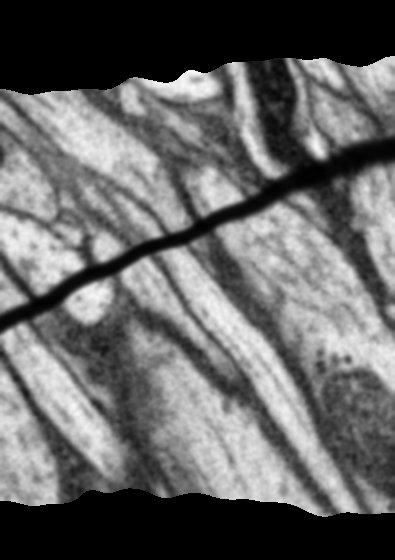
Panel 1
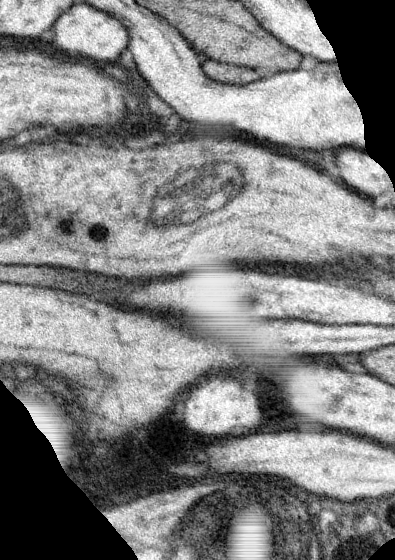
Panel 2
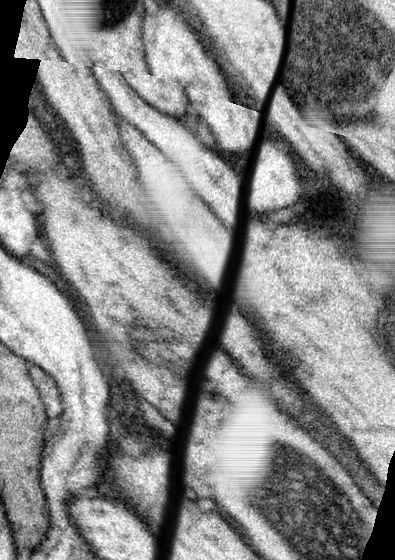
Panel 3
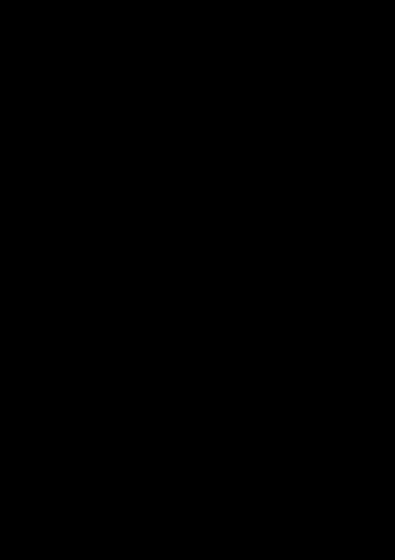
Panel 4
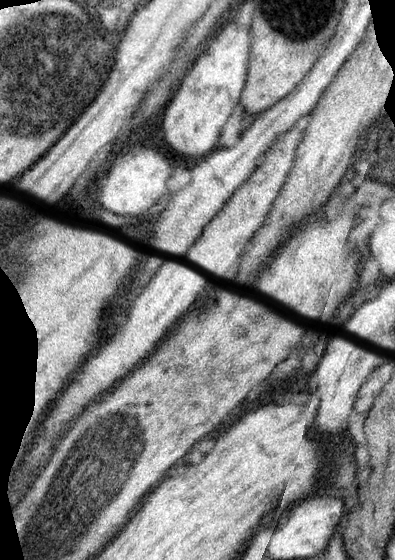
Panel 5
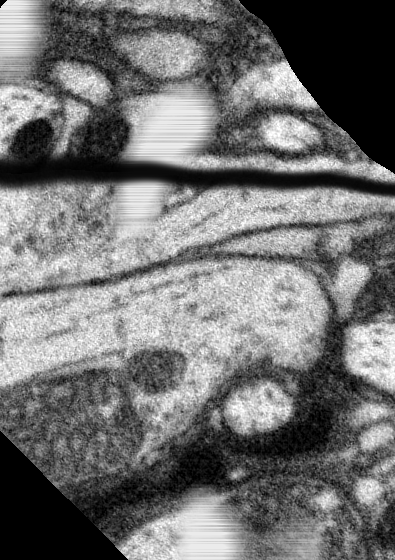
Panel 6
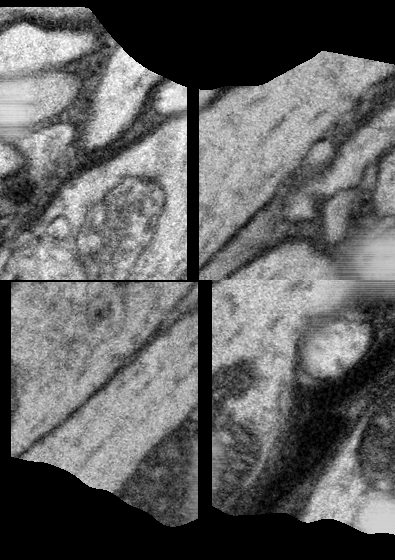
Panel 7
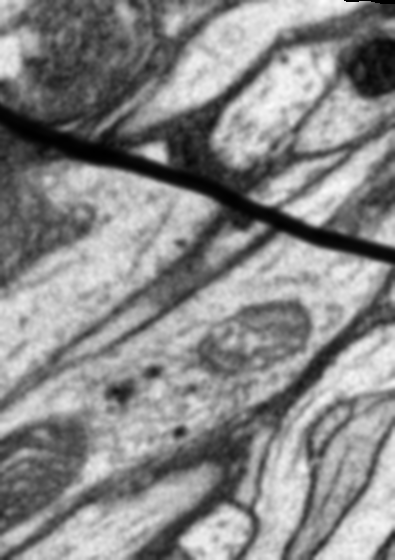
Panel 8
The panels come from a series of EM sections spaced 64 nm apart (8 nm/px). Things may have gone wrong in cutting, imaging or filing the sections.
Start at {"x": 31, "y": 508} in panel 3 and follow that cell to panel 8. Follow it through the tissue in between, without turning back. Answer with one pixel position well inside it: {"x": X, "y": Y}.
{"x": 345, "y": 469}

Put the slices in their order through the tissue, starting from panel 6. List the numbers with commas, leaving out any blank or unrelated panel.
6, 7, 8, 2, 3, 5, 1

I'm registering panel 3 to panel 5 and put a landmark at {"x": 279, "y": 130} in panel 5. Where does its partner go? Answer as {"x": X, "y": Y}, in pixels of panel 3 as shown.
{"x": 154, "y": 137}

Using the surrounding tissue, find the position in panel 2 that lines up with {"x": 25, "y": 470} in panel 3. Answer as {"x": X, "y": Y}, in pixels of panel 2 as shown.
{"x": 180, "y": 16}

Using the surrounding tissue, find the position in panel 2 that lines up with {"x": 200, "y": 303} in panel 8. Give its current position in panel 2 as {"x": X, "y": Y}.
{"x": 166, "y": 264}

